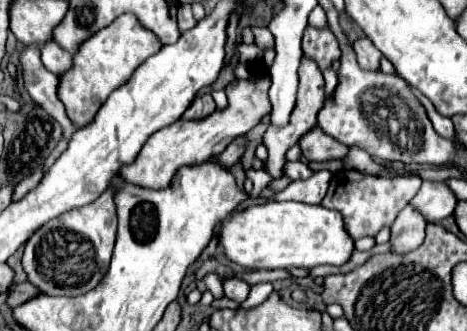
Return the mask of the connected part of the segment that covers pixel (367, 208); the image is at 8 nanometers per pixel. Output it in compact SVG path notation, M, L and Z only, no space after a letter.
M339 171L333 175L329 191L325 195L325 199L321 201L323 207L329 209L337 209L343 219L345 225L351 229L351 237L359 239L365 235L375 237L383 227L389 227L397 213L417 195L419 187L421 187L421 179L419 177L397 177L397 179L383 179L383 177L375 177L375 175L365 175L359 171Z

